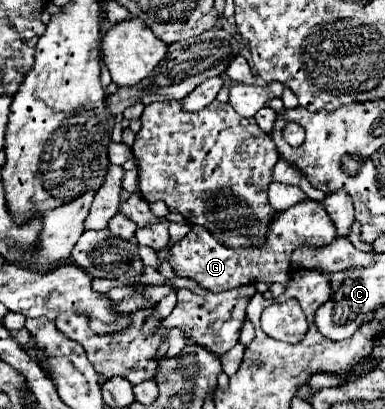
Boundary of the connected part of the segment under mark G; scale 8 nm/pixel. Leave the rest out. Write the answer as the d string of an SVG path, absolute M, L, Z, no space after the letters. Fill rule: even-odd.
M302 200L274 216L270 222L270 232L266 234L266 242L258 248L230 248L218 244L206 228L198 228L196 224L190 232L178 240L170 248L170 264L178 272L178 276L194 278L200 286L208 288L210 292L224 292L226 288L238 288L244 284L256 282L280 282L288 284L292 280L292 264L290 256L298 246L312 246L322 248L336 238L336 228L326 210L316 200Z

